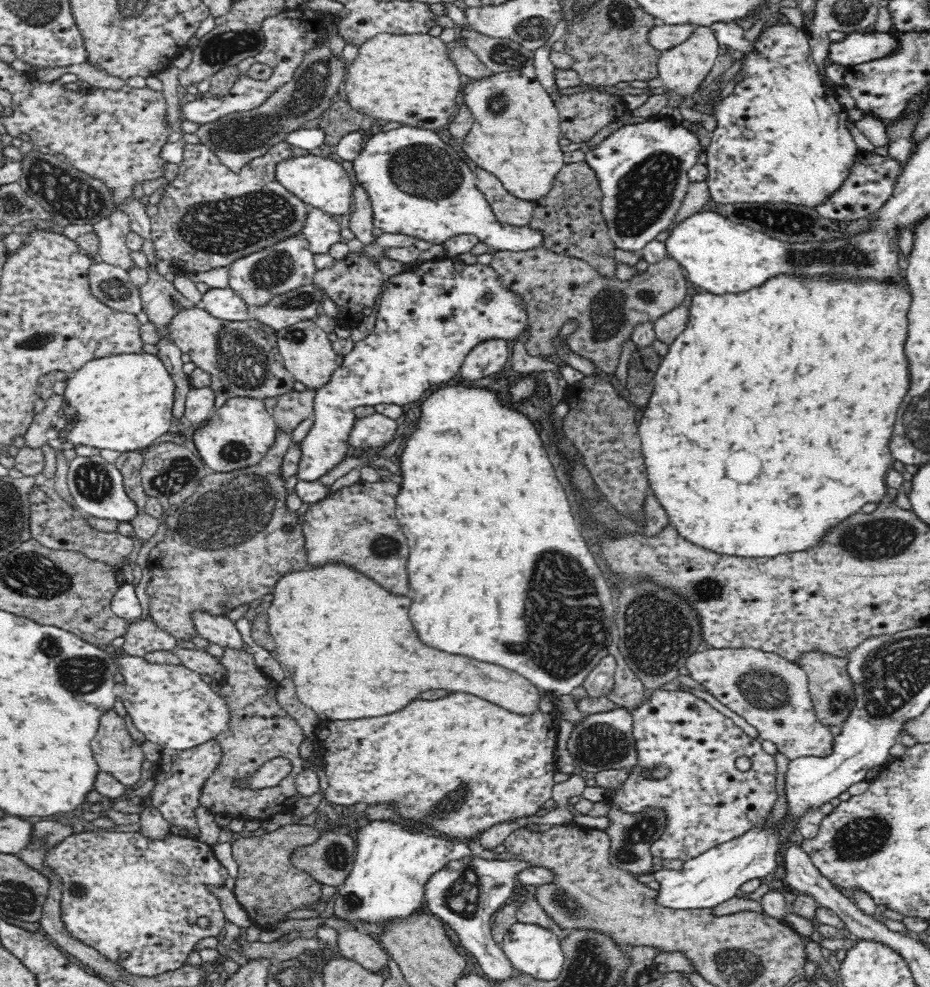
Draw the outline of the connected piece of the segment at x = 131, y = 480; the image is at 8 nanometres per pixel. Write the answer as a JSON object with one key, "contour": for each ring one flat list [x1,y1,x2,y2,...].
{"contour":[[141,450,121,452,115,460,115,465,120,469,125,483,125,492,138,505,138,512,142,512,146,493,142,489,141,466,143,463,143,453]]}

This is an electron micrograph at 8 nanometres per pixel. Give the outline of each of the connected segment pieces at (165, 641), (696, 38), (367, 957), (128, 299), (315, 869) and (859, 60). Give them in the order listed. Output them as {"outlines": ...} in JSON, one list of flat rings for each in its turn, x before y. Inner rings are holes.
{"outlines":[[[149,616,143,621,135,621,127,626,123,634,124,644,119,653,143,658,148,652,172,651,178,646,177,640,161,631]],[[694,28,686,40,660,55,657,60,657,76,662,80,664,88,682,95,692,94,698,89,706,74,712,70,721,51,722,46,717,43,710,28]],[[346,927,337,931,336,948,340,957,354,960,366,969,379,971,388,968,389,955,383,950,380,942,362,934,354,927]],[[102,261,92,265,89,285,95,297,114,310,135,315,140,312,139,288,132,283,128,272]],[[325,830,318,842,296,848,291,862,316,882,338,887,352,872,355,839,347,831]],[[854,32,829,46,828,62,842,64,848,69,872,60,892,56,900,48,900,39,890,32]]]}

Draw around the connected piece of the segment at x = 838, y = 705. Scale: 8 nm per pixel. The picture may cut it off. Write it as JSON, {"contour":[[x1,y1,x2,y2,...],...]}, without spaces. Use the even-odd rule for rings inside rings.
{"contour":[[806,652,796,663,806,671,809,680,809,694,818,722,824,726,846,722,846,718,850,716,850,710,856,703,854,703,852,681,846,674,845,657,838,658,823,652]]}

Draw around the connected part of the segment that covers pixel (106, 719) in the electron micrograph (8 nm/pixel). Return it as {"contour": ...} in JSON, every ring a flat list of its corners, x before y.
{"contour":[[115,711,102,716,91,750,99,769,111,774,120,784,130,787,140,782,145,756,139,742,130,737,124,718]]}

